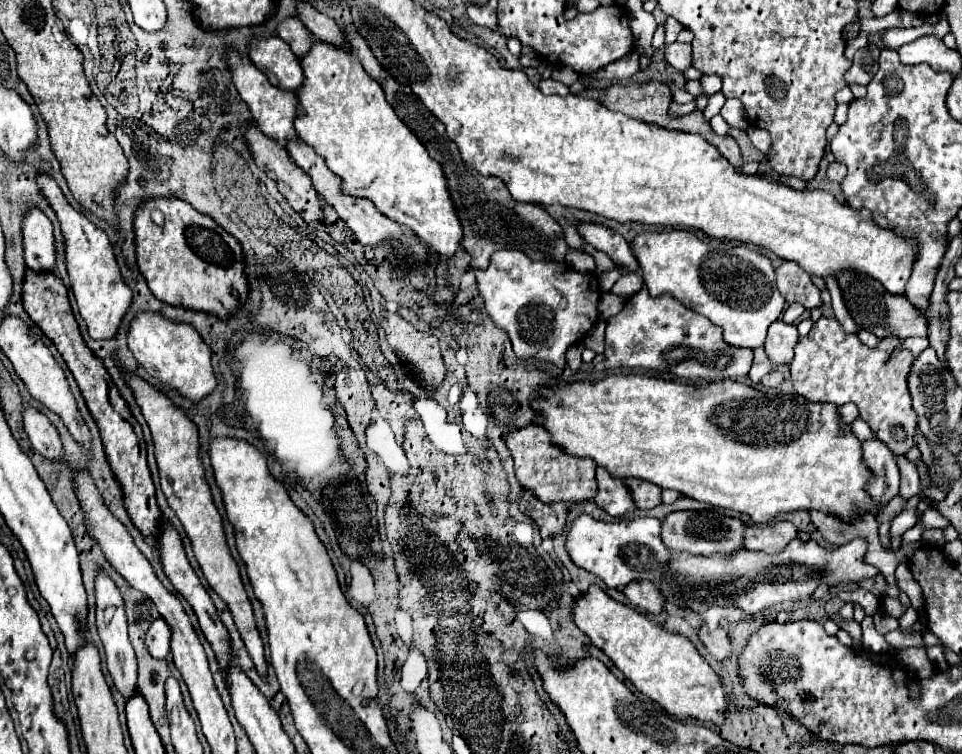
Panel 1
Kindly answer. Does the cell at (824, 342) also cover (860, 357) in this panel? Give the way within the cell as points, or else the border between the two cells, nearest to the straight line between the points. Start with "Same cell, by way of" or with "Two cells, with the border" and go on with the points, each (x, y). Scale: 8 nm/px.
Same cell, by way of (839, 350), (854, 344)

